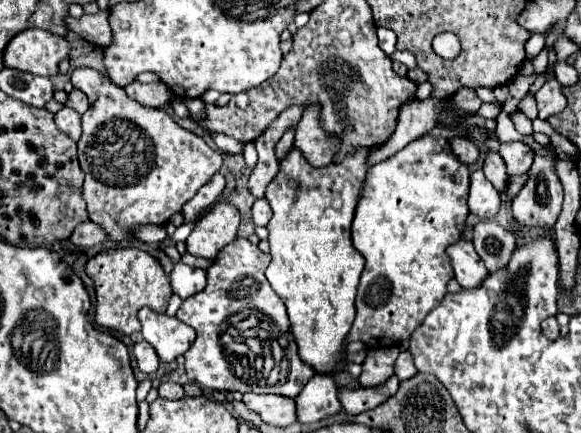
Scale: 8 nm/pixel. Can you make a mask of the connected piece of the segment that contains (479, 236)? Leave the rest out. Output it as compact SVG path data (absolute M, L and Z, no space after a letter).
M479 221L473 227L473 245L479 257L485 261L487 271L505 267L513 249L517 247L517 243L513 243L513 233L495 221Z

